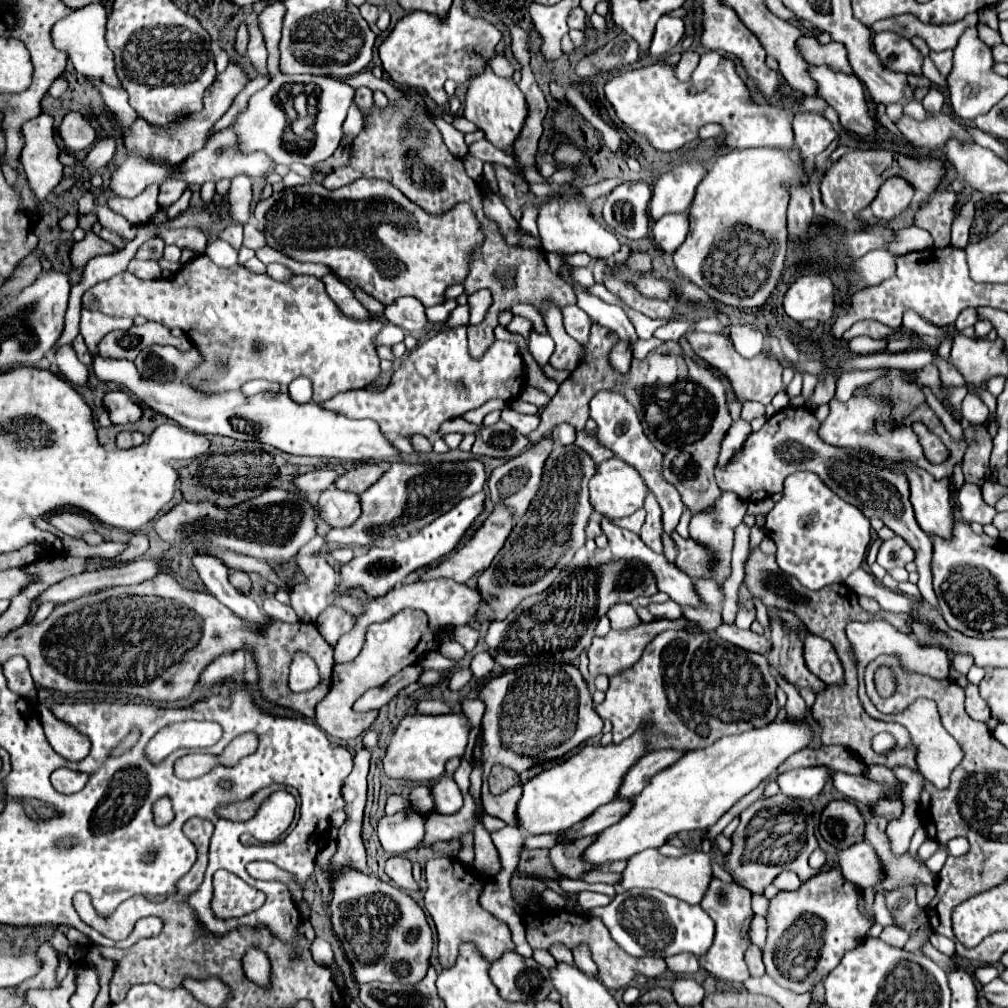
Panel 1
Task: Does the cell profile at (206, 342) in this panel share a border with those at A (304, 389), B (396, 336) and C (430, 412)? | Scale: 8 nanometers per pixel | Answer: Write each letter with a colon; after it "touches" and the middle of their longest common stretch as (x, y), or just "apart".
A: touches (308, 379)
B: touches (377, 335)
C: touches (345, 391)

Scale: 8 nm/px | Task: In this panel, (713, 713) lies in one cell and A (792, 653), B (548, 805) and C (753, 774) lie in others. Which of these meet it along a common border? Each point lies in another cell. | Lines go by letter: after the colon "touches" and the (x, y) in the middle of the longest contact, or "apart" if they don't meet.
A: touches (768, 652)
B: touches (632, 735)
C: touches (729, 735)

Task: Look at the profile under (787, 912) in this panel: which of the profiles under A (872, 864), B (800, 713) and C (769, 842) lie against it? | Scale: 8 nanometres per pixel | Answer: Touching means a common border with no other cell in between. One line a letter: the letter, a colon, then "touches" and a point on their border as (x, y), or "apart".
A: touches (845, 877)
B: apart
C: touches (816, 875)

